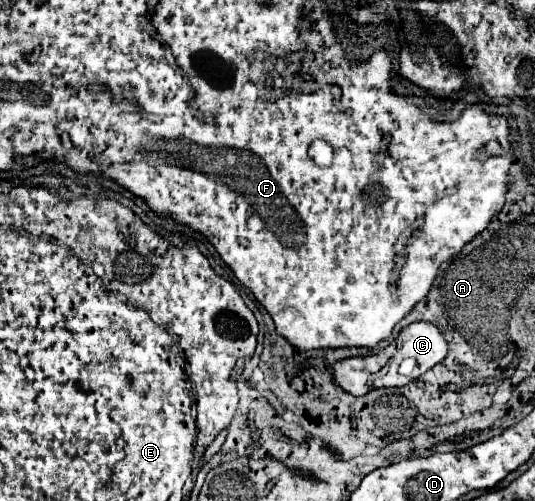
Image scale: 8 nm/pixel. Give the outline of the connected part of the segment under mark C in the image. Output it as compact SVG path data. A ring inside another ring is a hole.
M414 322L406 326L394 342L390 342L378 354L366 358L346 358L334 364L334 380L352 396L364 396L374 388L384 386L406 386L408 382L422 376L434 364L440 364L450 352L450 342L432 322Z

